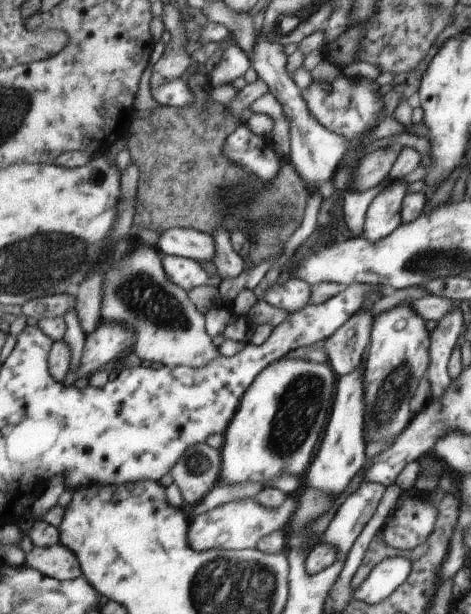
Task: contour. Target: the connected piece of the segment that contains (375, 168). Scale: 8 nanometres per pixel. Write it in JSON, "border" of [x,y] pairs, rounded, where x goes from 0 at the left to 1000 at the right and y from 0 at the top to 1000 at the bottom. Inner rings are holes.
{"border":[[[822,239],[775,252],[754,277],[754,288],[747,290],[747,313],[775,314],[813,296],[826,285],[845,251],[832,239]]]}

